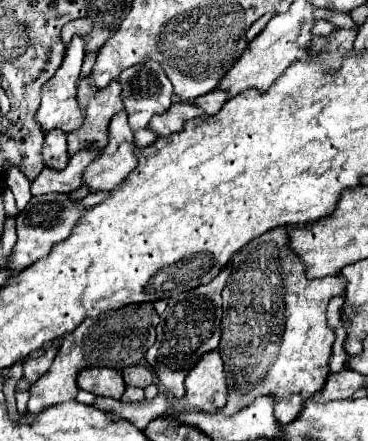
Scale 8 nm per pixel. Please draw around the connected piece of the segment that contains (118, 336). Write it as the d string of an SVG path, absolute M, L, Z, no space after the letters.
M131 303L121 309L105 311L97 317L85 319L73 333L63 337L63 345L49 367L49 371L33 383L29 389L31 397L27 403L29 419L45 407L51 407L53 403L75 399L77 395L77 373L87 367L113 367L117 371L145 363L145 351L153 345L155 339L155 327L159 323L159 313L155 311L153 303Z

